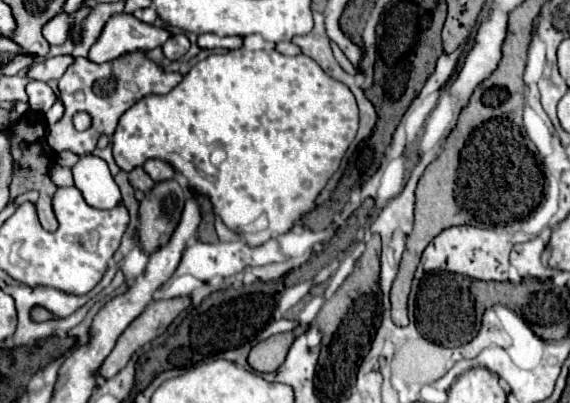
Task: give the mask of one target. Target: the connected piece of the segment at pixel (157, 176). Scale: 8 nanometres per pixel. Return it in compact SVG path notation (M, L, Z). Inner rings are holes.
M147 160L143 164L143 170L151 176L151 180L157 184L157 182L163 182L163 180L171 180L175 176L173 168L169 164L165 164L163 160Z

